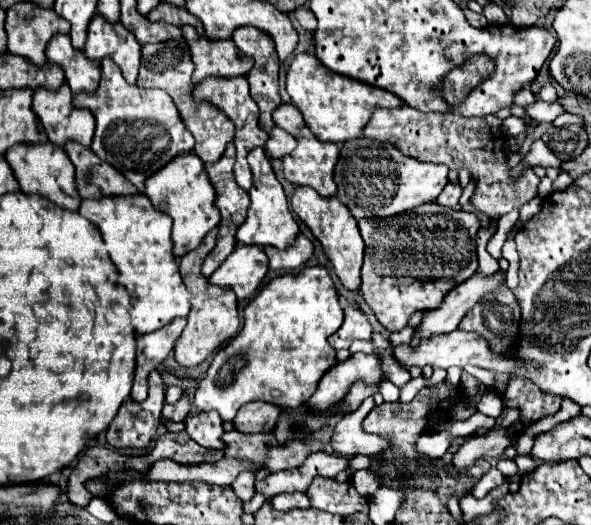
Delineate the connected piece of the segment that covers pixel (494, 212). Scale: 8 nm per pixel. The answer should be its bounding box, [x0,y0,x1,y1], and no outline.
[364,109,540,219]

